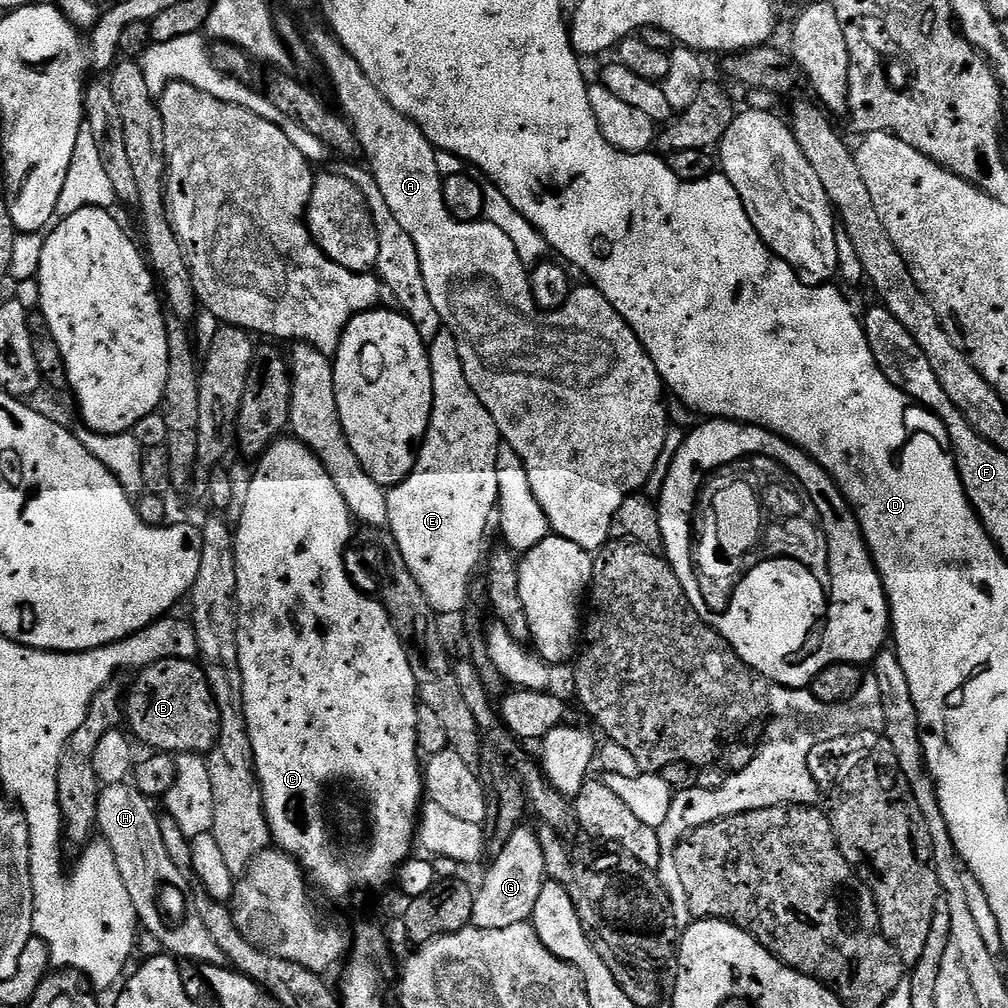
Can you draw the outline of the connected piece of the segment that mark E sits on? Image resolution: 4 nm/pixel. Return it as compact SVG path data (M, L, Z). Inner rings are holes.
M443 330L432 344L427 345L427 350L434 386L430 426L426 430L423 444L420 445L420 452L416 455L416 465L412 473L401 484L387 489L386 506L390 535L405 559L410 574L421 586L430 606L445 618L467 606L468 583L472 580L472 571L479 564L481 567L482 557L485 555L484 535L488 532L488 523L491 520L493 523L494 513L500 503L496 463L502 441L494 418L490 418L490 410L486 410L479 398L468 390L452 335Z

